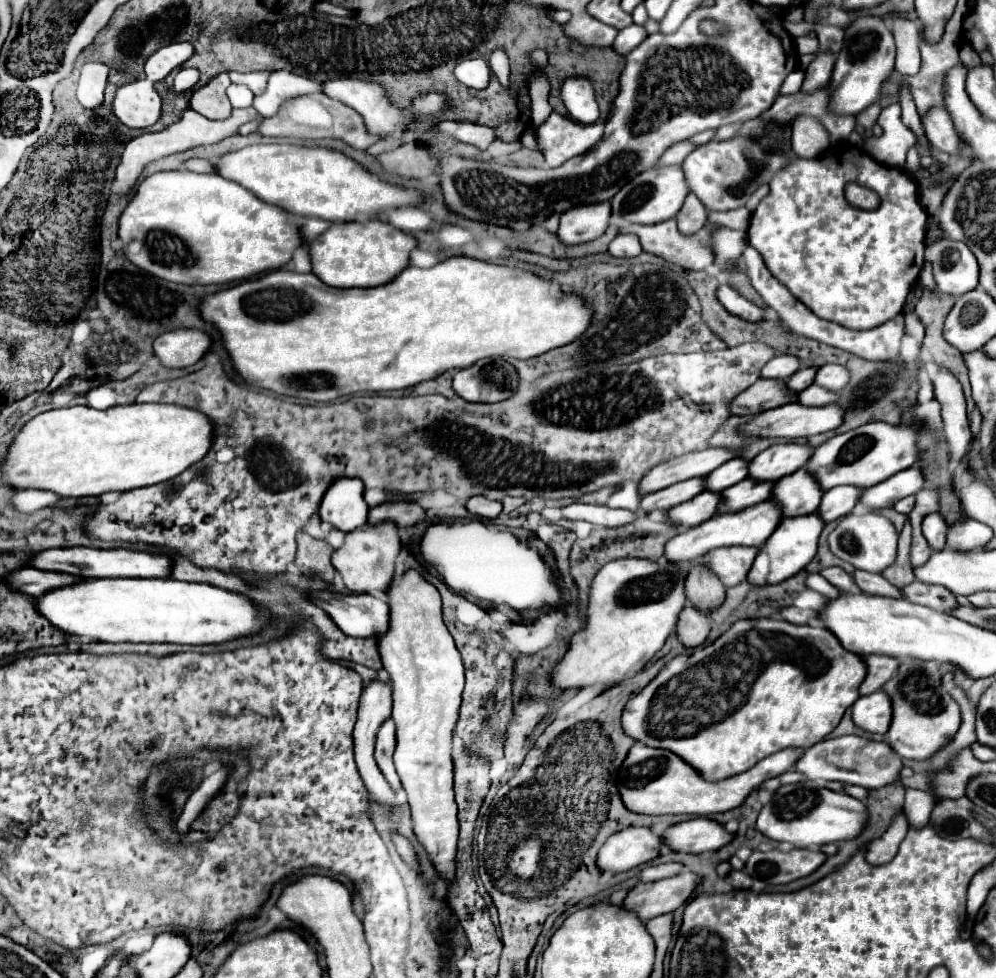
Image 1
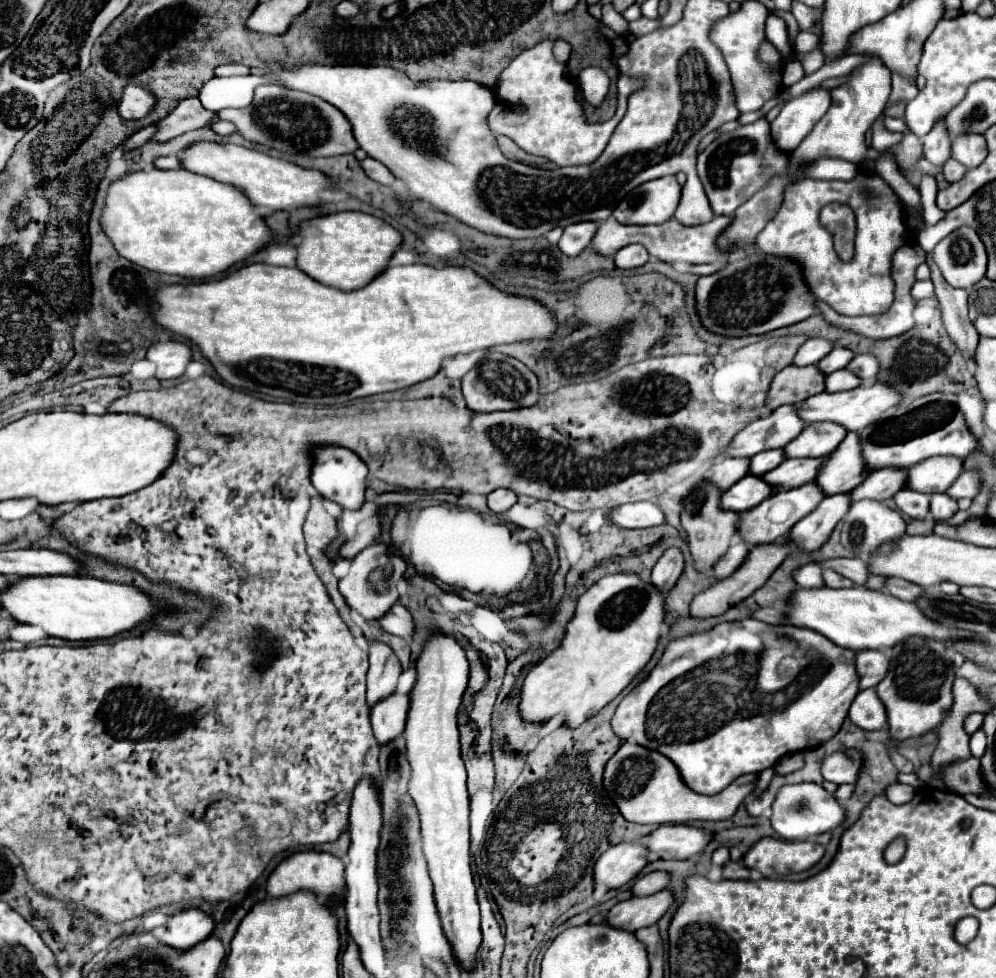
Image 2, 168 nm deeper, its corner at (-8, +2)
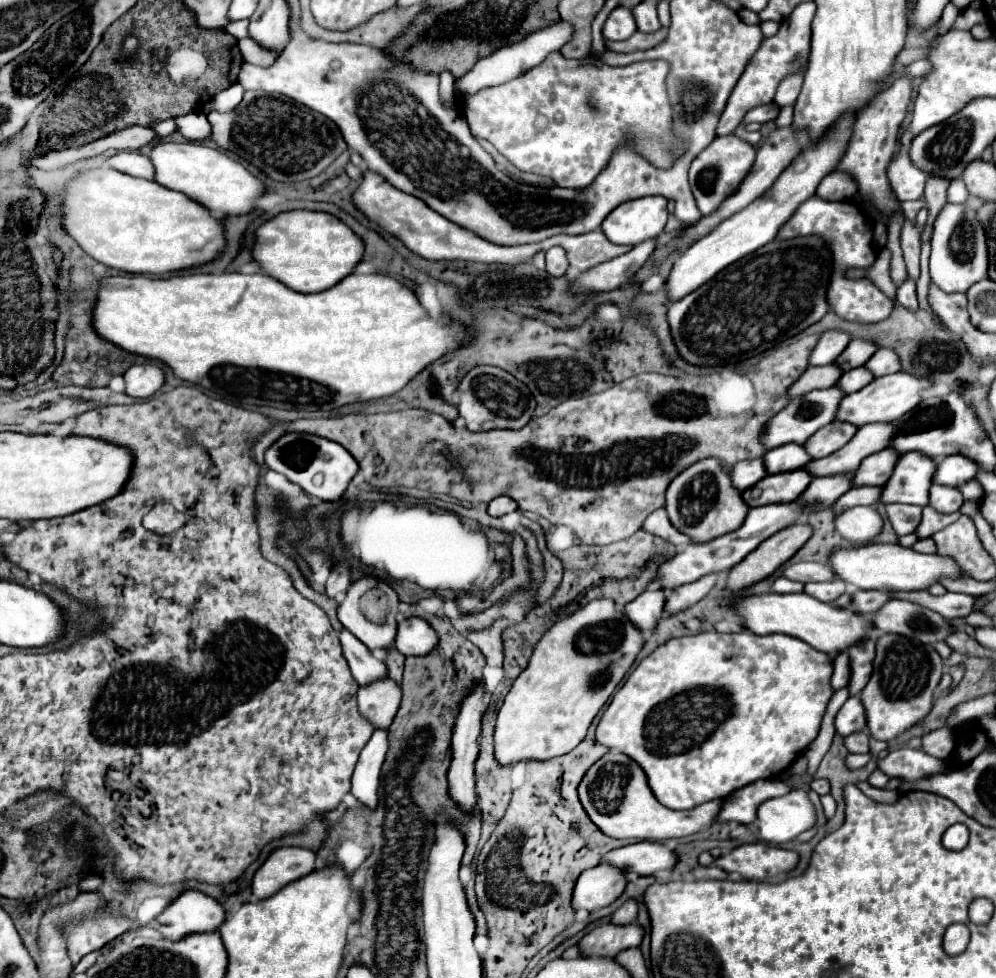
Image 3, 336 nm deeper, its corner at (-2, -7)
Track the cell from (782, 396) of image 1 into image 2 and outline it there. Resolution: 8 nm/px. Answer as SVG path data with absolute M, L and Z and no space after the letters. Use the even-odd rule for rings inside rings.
M816 365L808 367L786 367L778 375L774 375L770 389L766 393L766 407L770 411L780 405L798 405L810 395L818 395L824 391L824 375L816 369Z

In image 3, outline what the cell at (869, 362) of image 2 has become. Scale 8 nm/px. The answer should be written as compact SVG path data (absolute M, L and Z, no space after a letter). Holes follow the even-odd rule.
M880 348L868 362L866 366L874 372L874 376L884 376L900 370L900 356L892 352L890 348Z

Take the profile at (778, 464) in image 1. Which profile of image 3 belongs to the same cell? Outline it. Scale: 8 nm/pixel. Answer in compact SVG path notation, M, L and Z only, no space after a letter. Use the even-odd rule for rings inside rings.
M834 420L832 424L820 428L816 434L812 434L804 446L812 458L824 458L824 456L830 456L832 452L840 450L844 444L848 444L848 440L852 440L852 436L856 432L858 432L856 426Z

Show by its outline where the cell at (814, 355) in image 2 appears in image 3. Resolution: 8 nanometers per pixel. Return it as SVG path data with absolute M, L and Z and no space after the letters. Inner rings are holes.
M828 330L822 334L820 342L816 344L810 364L812 366L824 366L824 364L832 364L848 346L848 342L852 340L852 336L848 336L848 332L840 332L840 330Z

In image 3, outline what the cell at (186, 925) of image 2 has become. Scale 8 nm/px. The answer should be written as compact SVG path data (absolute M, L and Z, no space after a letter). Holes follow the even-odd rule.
M184 890L168 908L156 916L156 924L166 938L180 940L190 932L218 930L224 922L224 908L220 902L198 890Z

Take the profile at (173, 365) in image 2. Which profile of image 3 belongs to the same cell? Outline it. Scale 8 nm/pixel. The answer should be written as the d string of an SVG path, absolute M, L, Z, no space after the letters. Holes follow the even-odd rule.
M136 364L124 372L126 394L132 398L150 398L164 384L164 374L156 364Z

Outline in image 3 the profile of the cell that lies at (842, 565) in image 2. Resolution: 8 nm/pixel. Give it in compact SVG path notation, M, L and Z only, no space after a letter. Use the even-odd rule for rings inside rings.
M800 562L800 564L788 566L788 568L784 570L784 576L786 576L788 580L808 584L808 582L826 582L826 580L832 580L832 578L834 578L834 572L832 572L832 568L828 568L826 564Z

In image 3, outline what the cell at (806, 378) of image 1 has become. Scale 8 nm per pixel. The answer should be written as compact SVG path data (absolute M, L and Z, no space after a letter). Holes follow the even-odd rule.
M852 340L852 344L848 344L848 348L838 356L836 364L848 372L852 368L858 368L862 364L866 364L872 354L876 352L876 346L874 344L868 344L868 340Z

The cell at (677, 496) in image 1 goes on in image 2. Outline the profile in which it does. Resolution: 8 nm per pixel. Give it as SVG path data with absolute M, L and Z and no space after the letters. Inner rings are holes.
M724 459L720 463L714 463L702 479L706 479L708 483L714 483L714 487L718 487L720 491L726 491L728 487L732 487L738 479L746 477L748 473L748 463L750 459Z

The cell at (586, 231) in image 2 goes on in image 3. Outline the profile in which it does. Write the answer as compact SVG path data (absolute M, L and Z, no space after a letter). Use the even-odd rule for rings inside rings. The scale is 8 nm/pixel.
M550 248L546 252L546 272L550 276L564 276L568 270L566 252L562 248Z

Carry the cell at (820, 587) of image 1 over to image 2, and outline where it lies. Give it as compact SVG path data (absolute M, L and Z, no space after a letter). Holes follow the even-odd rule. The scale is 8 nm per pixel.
M816 563L804 565L798 571L794 571L794 581L798 583L798 587L806 587L806 589L820 589L824 587L822 583L822 571Z

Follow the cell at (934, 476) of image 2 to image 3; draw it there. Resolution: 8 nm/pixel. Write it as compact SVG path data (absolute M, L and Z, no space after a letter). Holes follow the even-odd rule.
M952 454L952 456L946 456L938 464L934 482L958 488L958 486L964 486L968 480L972 480L978 470L980 470L980 466L974 460L960 456L960 454Z

